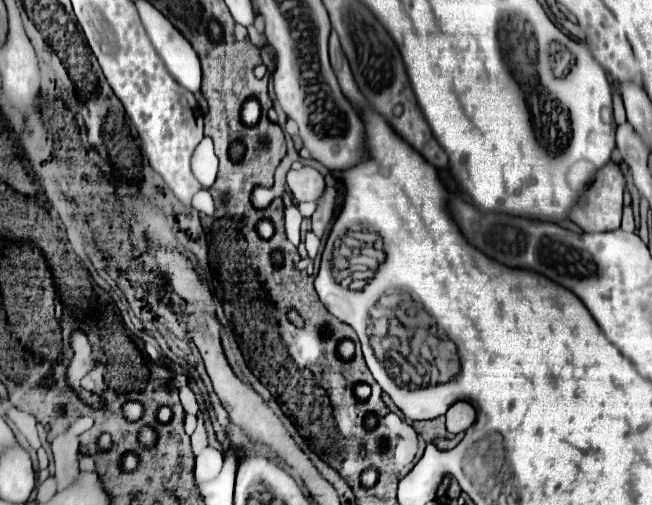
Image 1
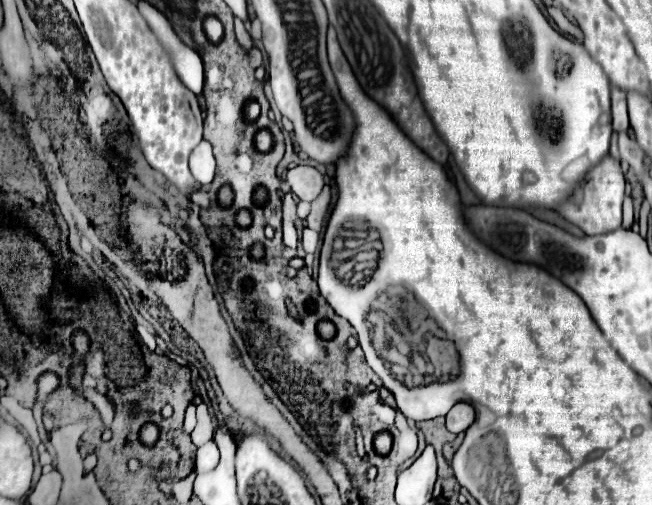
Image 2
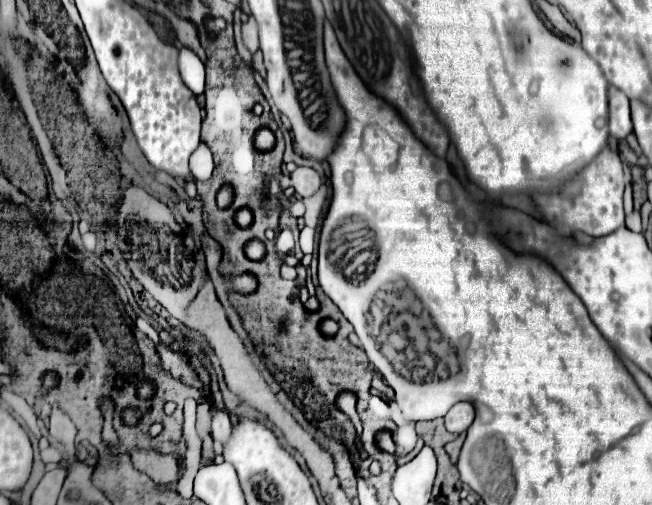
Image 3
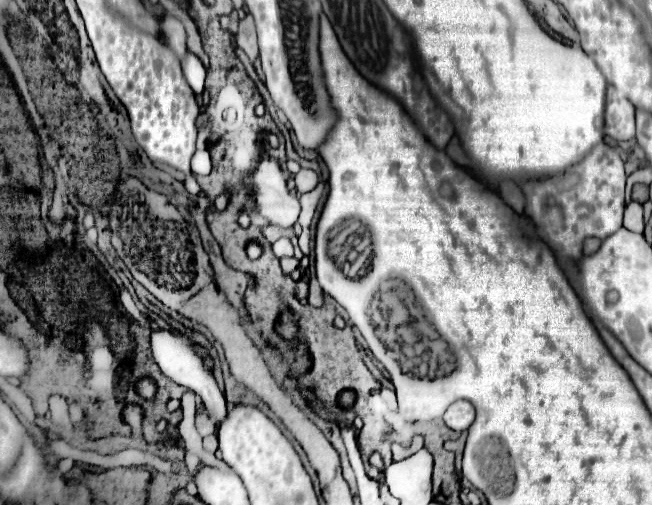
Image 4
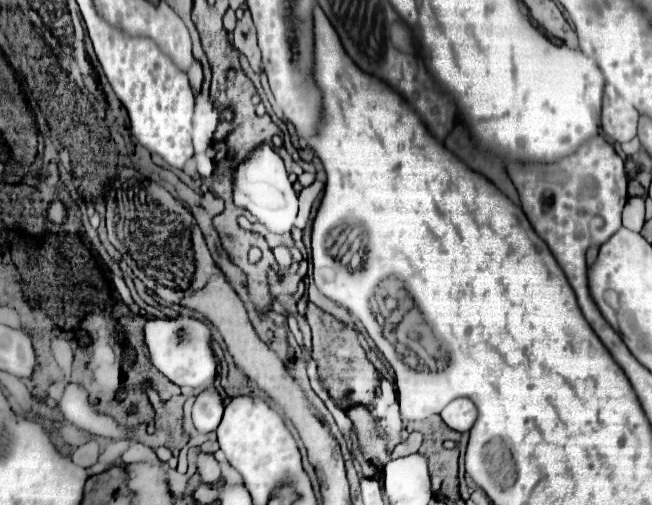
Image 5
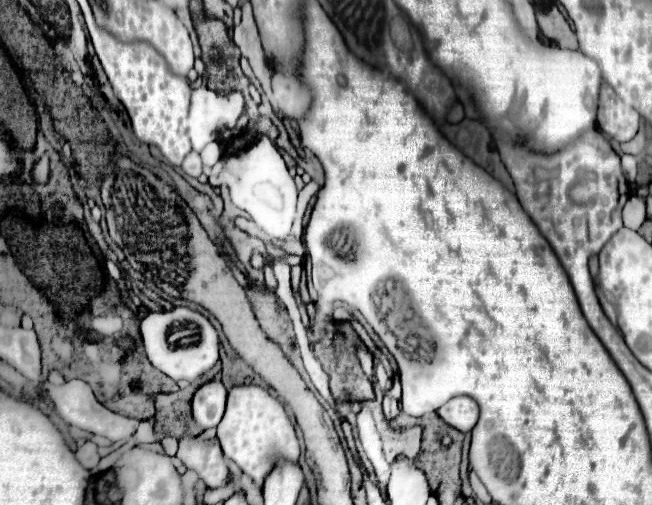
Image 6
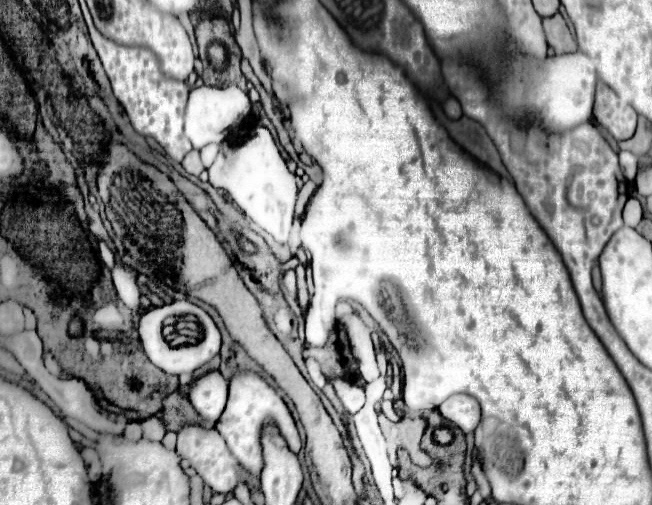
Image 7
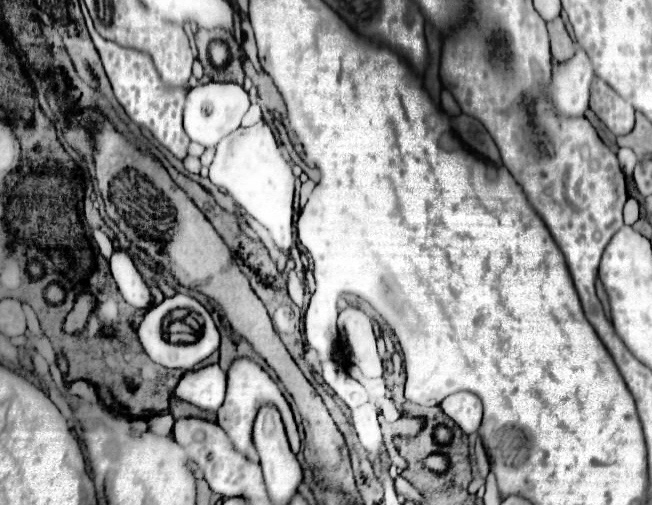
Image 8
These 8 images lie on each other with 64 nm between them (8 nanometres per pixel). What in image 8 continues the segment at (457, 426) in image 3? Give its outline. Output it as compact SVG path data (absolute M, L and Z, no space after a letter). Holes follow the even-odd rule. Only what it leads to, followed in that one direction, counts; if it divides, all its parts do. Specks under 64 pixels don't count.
M456 392L448 396L446 400L442 400L440 408L464 430L464 434L476 432L482 422L482 402L470 392Z

